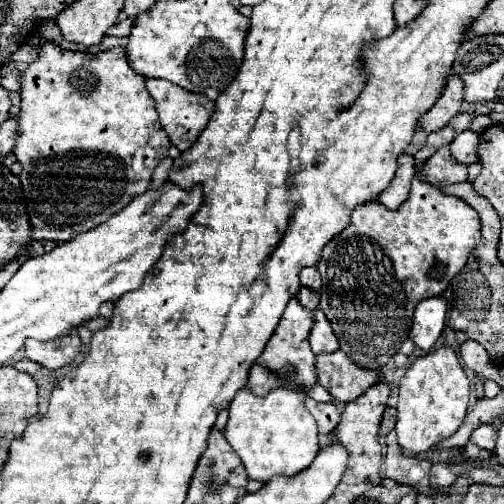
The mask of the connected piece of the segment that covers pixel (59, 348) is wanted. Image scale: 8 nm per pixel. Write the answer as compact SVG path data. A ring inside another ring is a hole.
M65 333L63 337L57 337L55 341L25 341L25 353L31 361L47 367L47 369L59 369L71 363L79 353L81 341L75 333Z

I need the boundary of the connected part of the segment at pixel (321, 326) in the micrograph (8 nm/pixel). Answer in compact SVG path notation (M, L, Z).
M315 309L313 311L315 315L315 323L313 323L313 329L309 333L309 343L311 343L311 349L315 355L319 353L333 353L339 349L339 343L337 343L337 337L331 329L331 323L327 321L327 317L323 315L321 309Z

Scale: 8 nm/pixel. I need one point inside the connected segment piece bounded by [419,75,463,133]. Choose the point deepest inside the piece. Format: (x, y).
(449, 104)

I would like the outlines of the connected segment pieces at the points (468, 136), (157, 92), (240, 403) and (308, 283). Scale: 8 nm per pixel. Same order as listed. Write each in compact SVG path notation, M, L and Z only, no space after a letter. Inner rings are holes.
M467 129L451 141L449 149L451 149L451 155L455 157L455 161L459 161L463 165L471 165L479 159L477 157L477 145L479 145L479 133Z
M147 79L147 91L149 91L151 99L155 101L155 109L159 113L161 127L169 135L171 143L179 151L187 151L195 143L199 133L205 129L209 115L213 113L213 107L215 107L213 101L199 93L187 93L185 89L179 89L177 85L173 85L171 81L165 81L165 79Z
M289 387L275 389L265 397L241 389L229 405L225 437L241 457L247 475L263 483L275 475L301 473L319 451L317 423L303 405L303 395Z
M315 267L303 269L303 271L299 273L299 277L301 277L301 285L303 285L303 287L309 287L309 289L313 289L313 291L319 291L321 281L319 281L319 271L317 271Z

